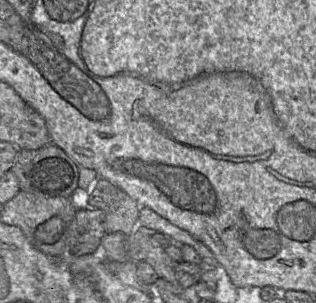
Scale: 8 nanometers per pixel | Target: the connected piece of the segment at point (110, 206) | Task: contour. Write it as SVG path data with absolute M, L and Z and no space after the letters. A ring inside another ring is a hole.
M98 178L93 183L88 204L103 212L106 233L121 232L128 236L139 226L140 205L106 179Z

